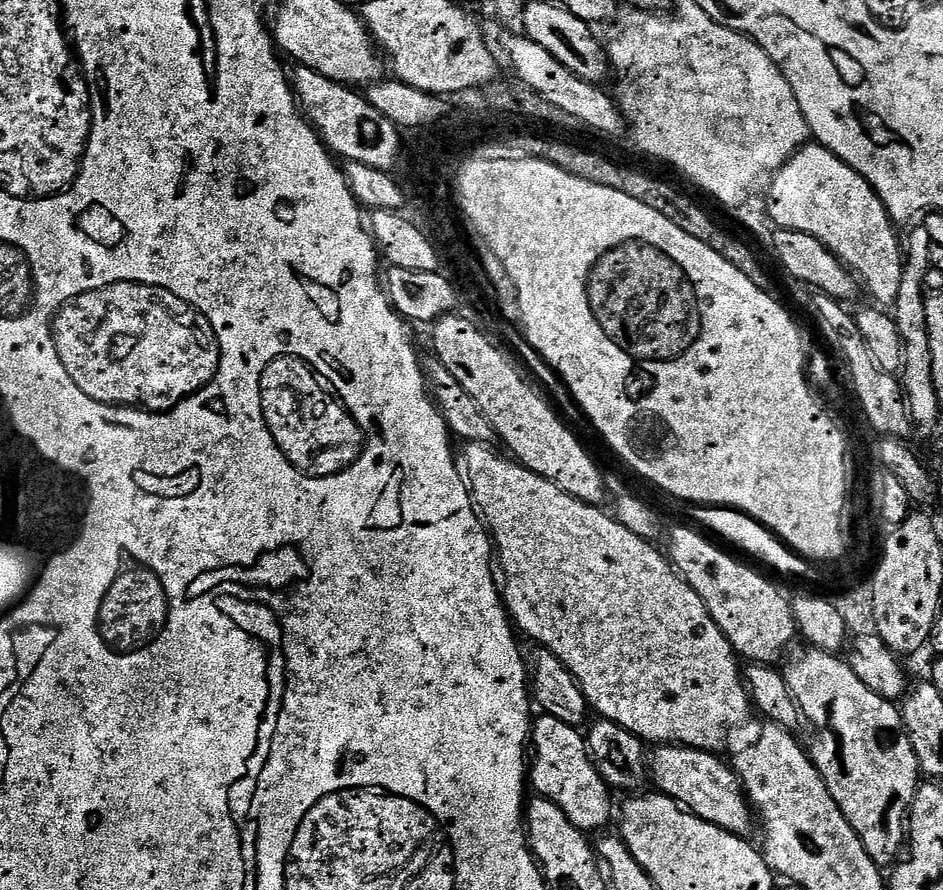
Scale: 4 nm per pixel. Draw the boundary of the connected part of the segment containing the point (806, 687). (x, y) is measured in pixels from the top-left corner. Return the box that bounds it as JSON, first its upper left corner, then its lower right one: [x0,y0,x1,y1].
[784,647,922,865]

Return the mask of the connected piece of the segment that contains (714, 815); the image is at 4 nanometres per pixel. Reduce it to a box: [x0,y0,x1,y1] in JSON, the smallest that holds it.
[650,746,754,837]

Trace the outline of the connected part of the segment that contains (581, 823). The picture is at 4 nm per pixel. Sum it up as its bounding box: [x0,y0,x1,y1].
[530,716,612,834]

